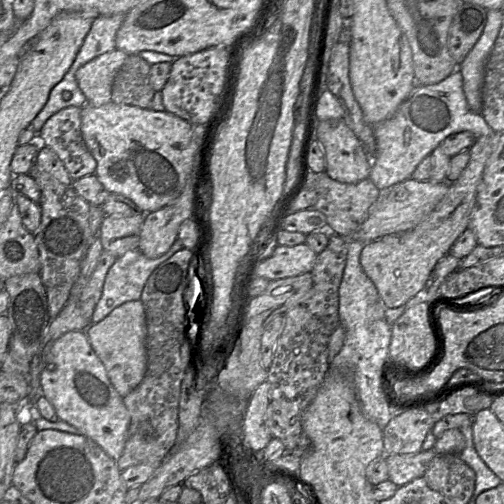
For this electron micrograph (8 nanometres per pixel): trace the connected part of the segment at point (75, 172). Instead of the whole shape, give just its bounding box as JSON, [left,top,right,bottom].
[37,106,96,180]

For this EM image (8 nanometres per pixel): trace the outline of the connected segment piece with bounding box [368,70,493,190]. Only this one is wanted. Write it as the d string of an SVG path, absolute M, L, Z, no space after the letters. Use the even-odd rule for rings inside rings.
M455 70L445 80L437 84L421 85L416 83L408 97L390 117L373 125L376 151L372 157L372 166L370 167L368 178L379 190L410 178L419 162L427 155L430 155L443 139L460 131L469 131L475 138L493 132L481 113L473 112L469 108L463 91L463 76L461 72Z

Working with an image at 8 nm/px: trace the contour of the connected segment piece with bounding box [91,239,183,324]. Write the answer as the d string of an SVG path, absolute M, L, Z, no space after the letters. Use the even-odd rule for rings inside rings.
M176 239L166 253L155 259L147 258L138 249L116 258L105 276L91 323L98 323L125 302L140 300L143 287L153 270L182 248L181 241Z

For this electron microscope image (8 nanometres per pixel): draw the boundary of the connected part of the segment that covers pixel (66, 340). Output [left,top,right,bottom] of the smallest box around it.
[40,331,130,461]

